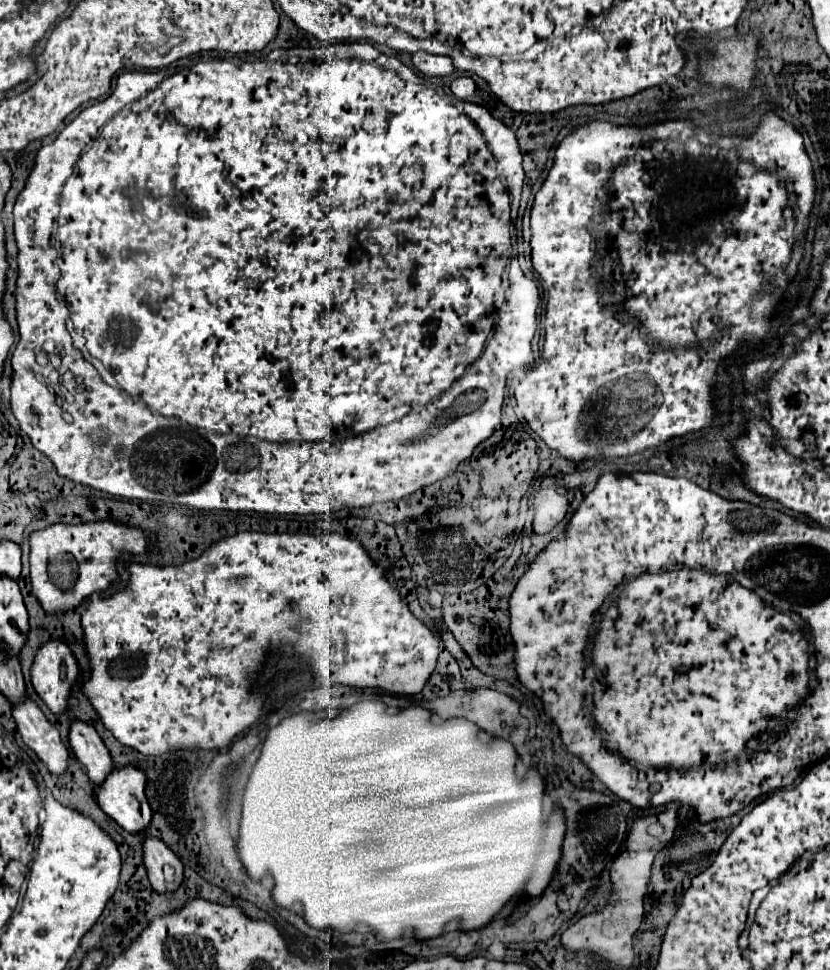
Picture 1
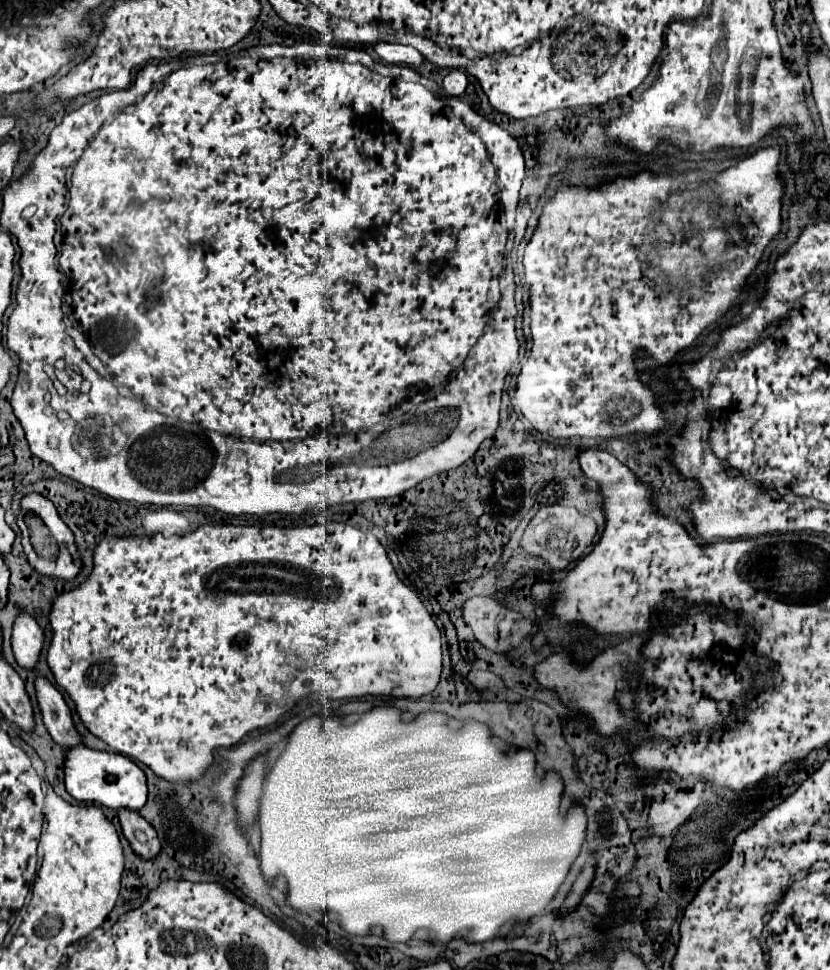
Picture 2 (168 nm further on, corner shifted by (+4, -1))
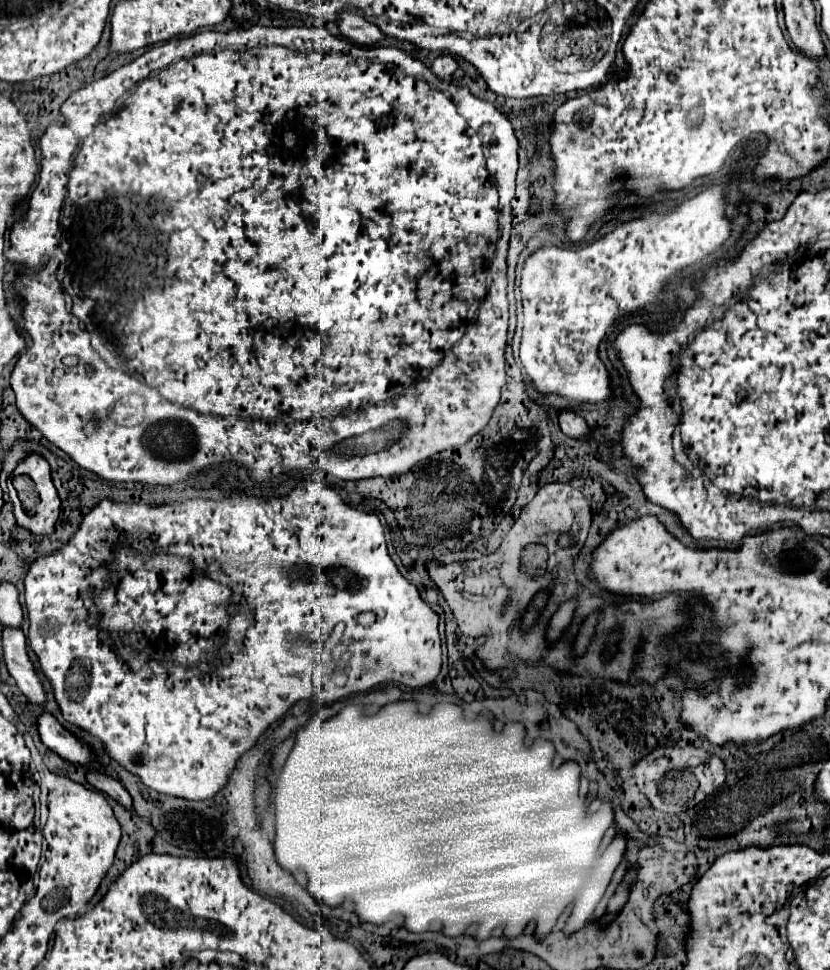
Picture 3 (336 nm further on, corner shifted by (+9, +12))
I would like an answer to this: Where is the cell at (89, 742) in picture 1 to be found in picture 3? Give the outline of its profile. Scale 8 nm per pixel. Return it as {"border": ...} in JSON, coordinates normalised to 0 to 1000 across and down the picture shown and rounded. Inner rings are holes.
{"border":[[[4,646],[4,681],[11,696],[20,702],[20,708],[40,725],[54,725],[54,712],[47,696],[33,675],[33,661],[23,646]]]}

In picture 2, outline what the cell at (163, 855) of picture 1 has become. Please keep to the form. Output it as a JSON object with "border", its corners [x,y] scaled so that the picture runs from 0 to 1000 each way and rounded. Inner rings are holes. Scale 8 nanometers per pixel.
{"border":[[[147,835],[145,849],[147,849],[147,858],[149,858],[152,866],[157,868],[164,882],[169,882],[171,887],[186,887],[193,880],[195,872],[190,868],[188,856],[166,837]]]}

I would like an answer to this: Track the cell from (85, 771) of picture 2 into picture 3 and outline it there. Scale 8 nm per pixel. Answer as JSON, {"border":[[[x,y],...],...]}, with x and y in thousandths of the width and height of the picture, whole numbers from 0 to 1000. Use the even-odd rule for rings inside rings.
{"border":[[[49,735],[45,739],[45,754],[54,770],[73,778],[76,782],[93,787],[93,789],[105,789],[112,785],[112,778],[105,768],[100,768],[90,758],[86,758],[81,752],[73,749],[73,745],[59,735]]]}

